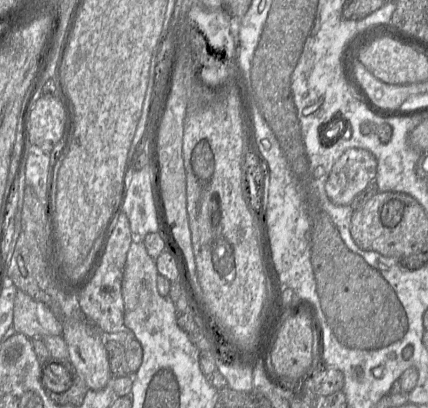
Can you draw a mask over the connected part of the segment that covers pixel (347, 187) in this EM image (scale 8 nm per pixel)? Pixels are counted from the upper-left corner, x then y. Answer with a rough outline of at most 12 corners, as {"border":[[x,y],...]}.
{"border":[[347,149],[334,163],[325,192],[350,205],[375,180],[377,160]]}

